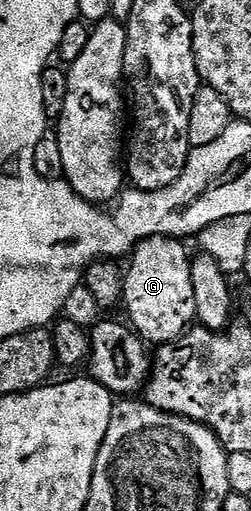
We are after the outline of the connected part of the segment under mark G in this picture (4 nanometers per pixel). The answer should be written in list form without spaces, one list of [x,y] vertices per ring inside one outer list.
[[[150,236],[142,240],[139,247],[132,251],[130,261],[126,266],[124,275],[123,309],[128,309],[127,321],[133,330],[144,339],[145,343],[167,344],[177,342],[186,331],[196,322],[196,309],[194,308],[194,284],[190,280],[192,258],[183,241],[179,238],[166,236]]]

